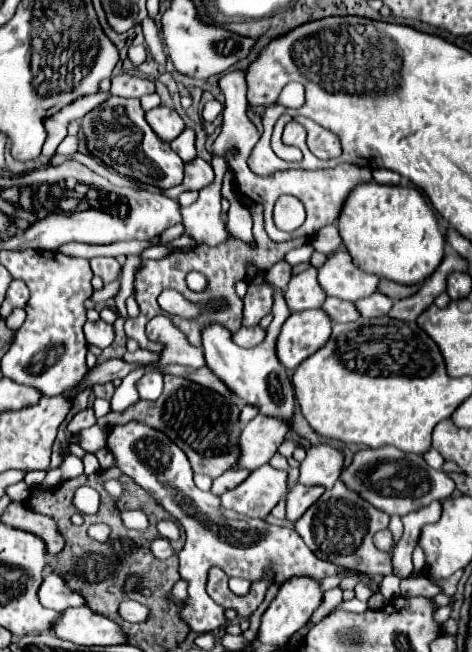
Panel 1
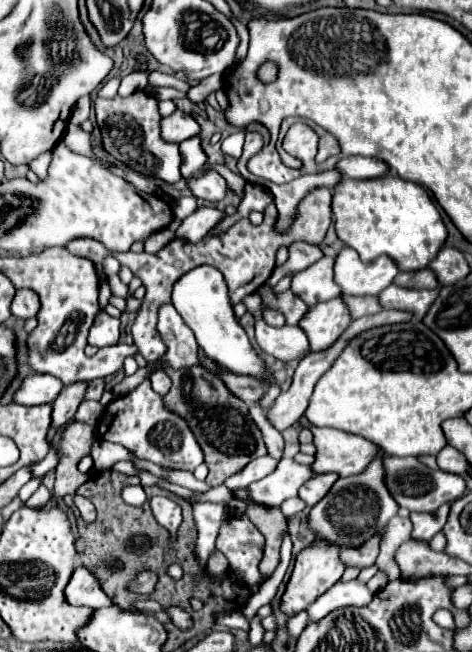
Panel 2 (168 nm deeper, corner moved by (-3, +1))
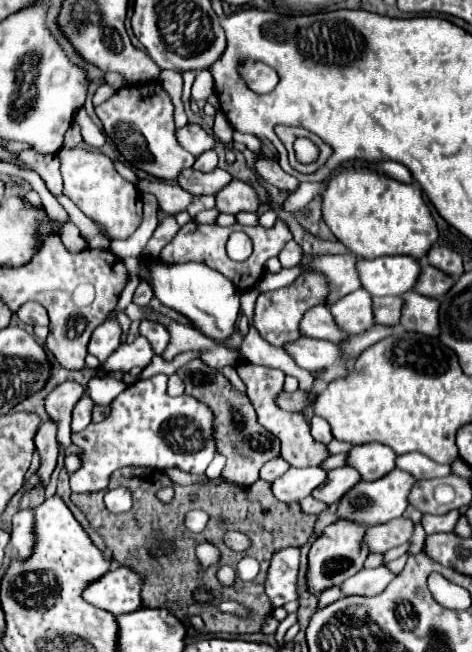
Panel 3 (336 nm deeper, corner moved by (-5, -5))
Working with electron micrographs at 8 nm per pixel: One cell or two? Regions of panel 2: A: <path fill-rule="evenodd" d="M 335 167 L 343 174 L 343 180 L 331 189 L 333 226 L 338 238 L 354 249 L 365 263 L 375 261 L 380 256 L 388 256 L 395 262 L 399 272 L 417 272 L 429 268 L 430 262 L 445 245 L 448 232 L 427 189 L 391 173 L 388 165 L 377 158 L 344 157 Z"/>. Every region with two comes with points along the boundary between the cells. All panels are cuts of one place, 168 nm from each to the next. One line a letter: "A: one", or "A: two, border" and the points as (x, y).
A: two, border (389, 172), (370, 178), (343, 177)

